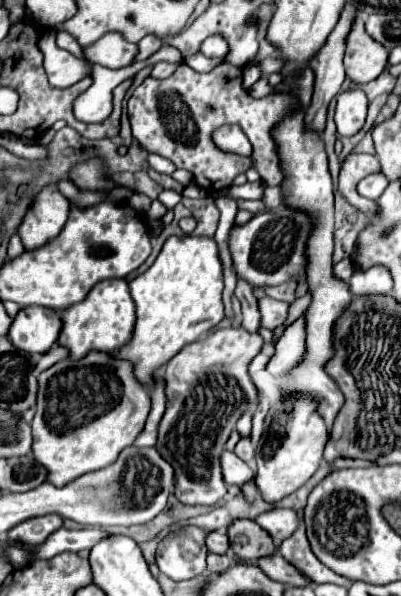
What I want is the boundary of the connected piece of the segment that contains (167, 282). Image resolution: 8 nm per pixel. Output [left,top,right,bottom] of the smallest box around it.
[112,236,224,390]

